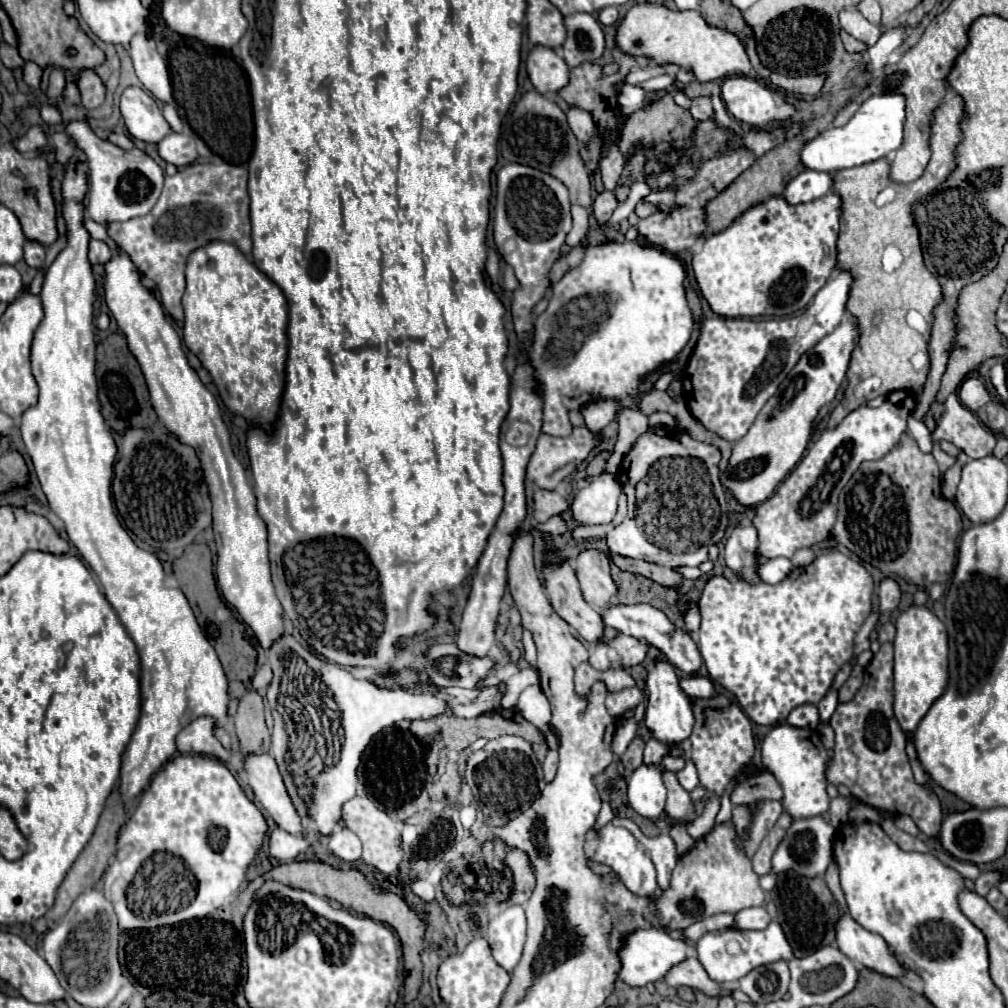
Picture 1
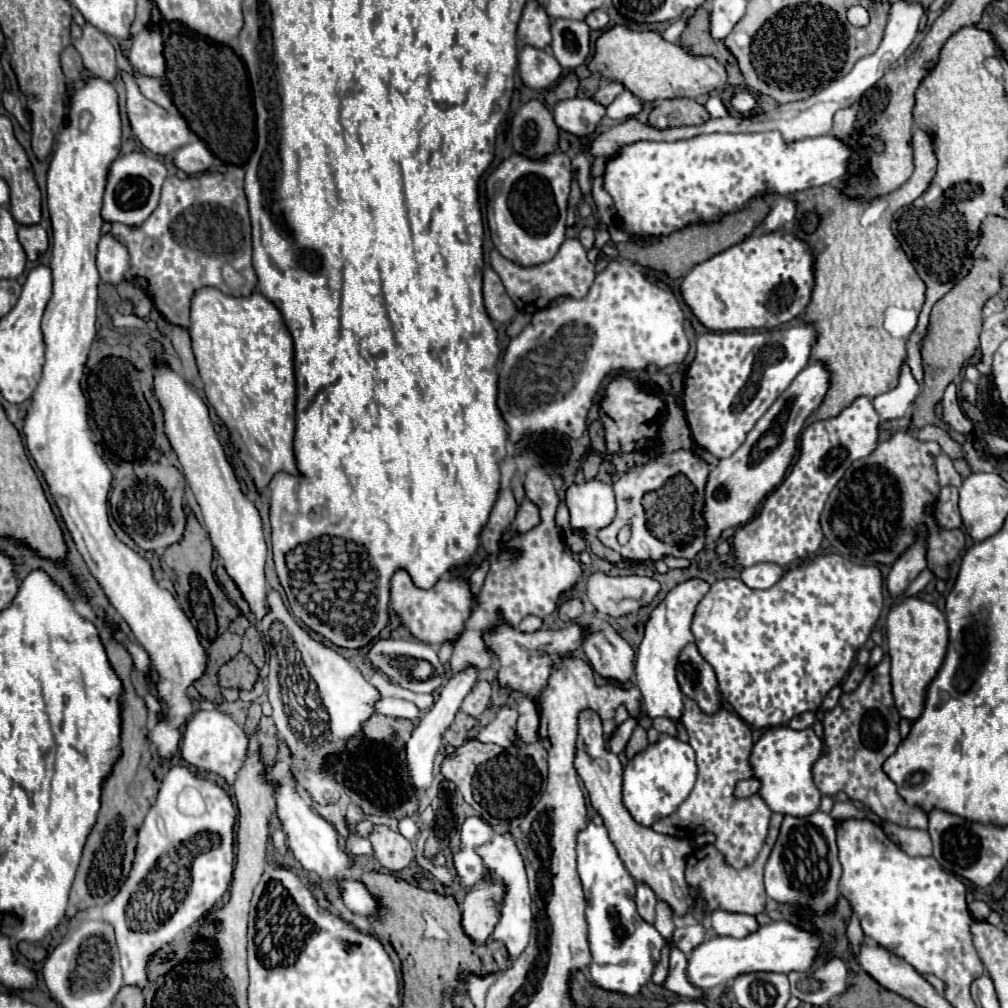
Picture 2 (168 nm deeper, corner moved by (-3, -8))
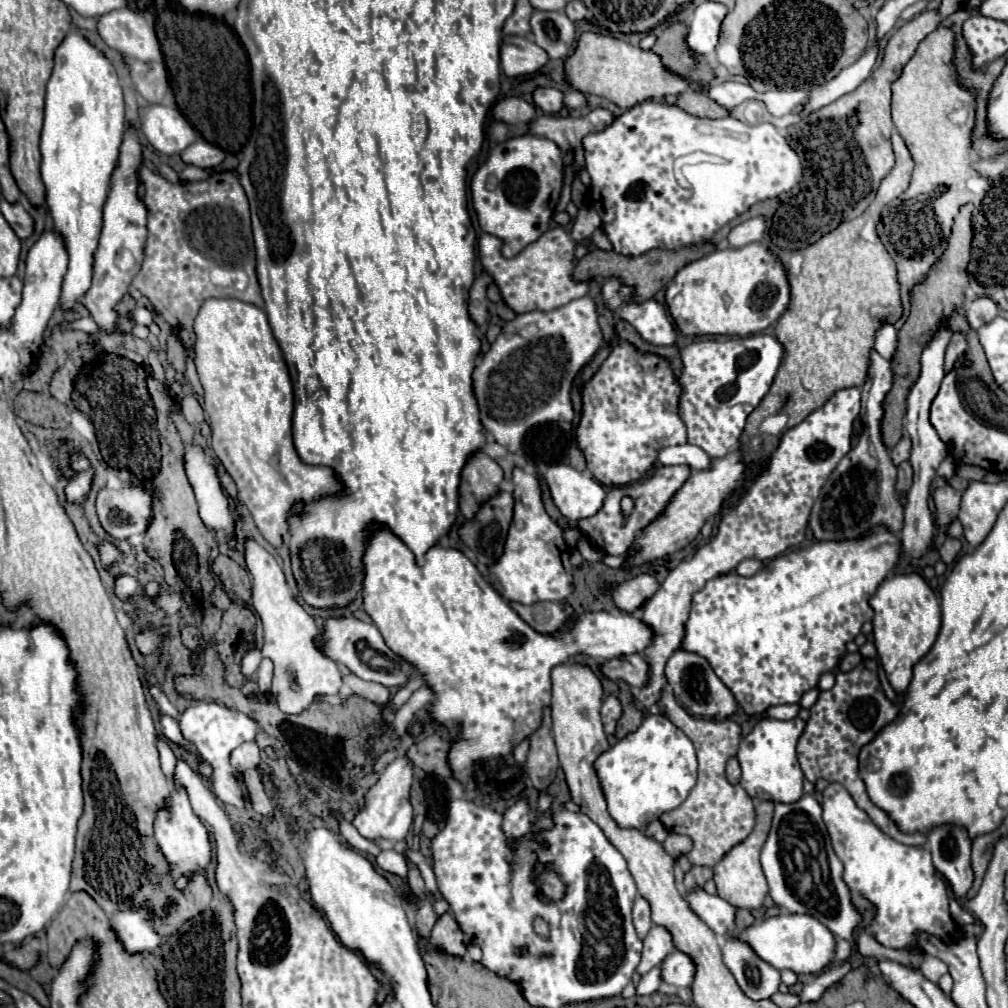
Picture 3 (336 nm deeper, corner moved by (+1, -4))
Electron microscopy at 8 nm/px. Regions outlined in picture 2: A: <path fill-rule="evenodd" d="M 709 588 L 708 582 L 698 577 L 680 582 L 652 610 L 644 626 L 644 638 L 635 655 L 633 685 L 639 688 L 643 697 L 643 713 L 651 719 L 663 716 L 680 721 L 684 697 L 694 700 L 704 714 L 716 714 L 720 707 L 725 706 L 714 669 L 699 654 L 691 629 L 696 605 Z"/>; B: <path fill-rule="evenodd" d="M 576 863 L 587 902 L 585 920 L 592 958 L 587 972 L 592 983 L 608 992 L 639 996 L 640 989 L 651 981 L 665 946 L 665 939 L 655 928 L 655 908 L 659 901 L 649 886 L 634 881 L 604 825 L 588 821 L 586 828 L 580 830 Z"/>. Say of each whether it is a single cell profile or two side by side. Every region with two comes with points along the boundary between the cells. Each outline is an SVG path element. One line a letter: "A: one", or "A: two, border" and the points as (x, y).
A: two, border (694, 643), (688, 643), (681, 650), (676, 663), (675, 679), (684, 696)
B: two, border (637, 884), (634, 896), (637, 913), (645, 921), (654, 925)

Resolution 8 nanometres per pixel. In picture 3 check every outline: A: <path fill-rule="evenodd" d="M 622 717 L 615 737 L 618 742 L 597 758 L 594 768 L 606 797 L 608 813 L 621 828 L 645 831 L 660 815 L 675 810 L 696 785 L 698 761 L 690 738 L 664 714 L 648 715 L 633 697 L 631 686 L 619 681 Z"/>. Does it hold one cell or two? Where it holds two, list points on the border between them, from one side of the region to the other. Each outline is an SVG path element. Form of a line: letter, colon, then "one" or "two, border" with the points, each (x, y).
A: two, border (646, 714), (634, 731), (618, 741)

